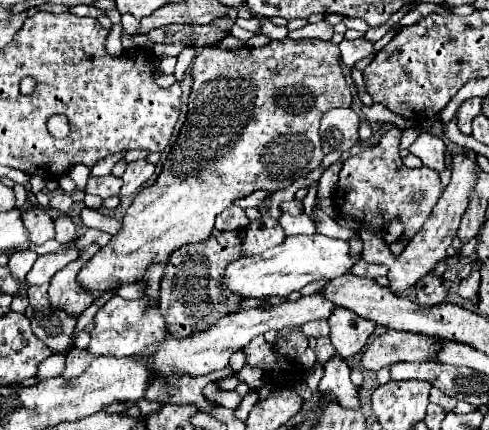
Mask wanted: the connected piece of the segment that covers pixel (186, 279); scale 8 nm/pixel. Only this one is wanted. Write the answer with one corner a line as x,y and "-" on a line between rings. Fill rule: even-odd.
213,230
209,240
197,244
185,244
175,250
165,266
165,274
161,280
161,300
163,318
167,320
167,328
171,328
171,336
191,336
191,332
203,332
211,324
217,324
223,316
239,310
241,296
221,294
219,284
223,282
223,272
231,260
239,260
245,254
241,252
245,232
219,232

